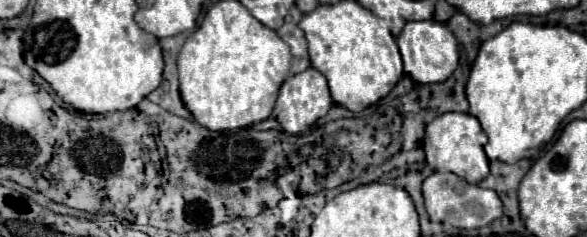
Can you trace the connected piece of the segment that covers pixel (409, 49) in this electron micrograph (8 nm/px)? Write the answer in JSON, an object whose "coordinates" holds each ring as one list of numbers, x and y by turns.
{"coordinates":[[435,19,429,21,409,21,401,35,397,37,397,45,401,51,403,67,405,73,415,81,415,83,439,83,447,81,451,73,459,65,459,47,455,35,449,31,445,23,439,23]]}

